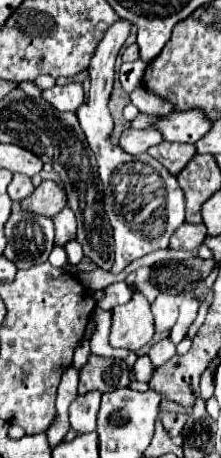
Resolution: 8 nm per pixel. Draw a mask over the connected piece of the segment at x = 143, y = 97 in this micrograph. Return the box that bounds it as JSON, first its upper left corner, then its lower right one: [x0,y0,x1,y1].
[130,86,174,114]

